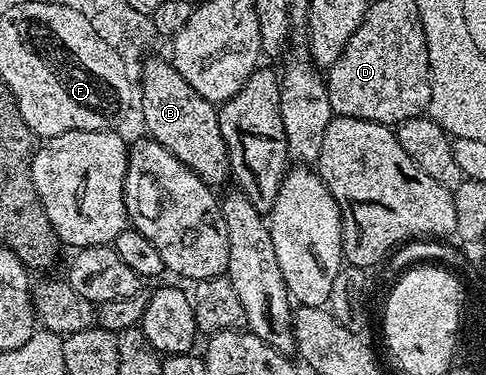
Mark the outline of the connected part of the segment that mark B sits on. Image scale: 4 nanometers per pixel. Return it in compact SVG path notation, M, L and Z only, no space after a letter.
M153 56L146 59L142 66L141 79L139 81L139 108L141 104L141 120L145 123L148 139L159 142L183 166L190 170L210 186L218 186L231 176L229 166L229 151L223 142L223 134L219 134L219 118L217 108L203 94L196 92L175 70L175 66L168 59L160 60Z

